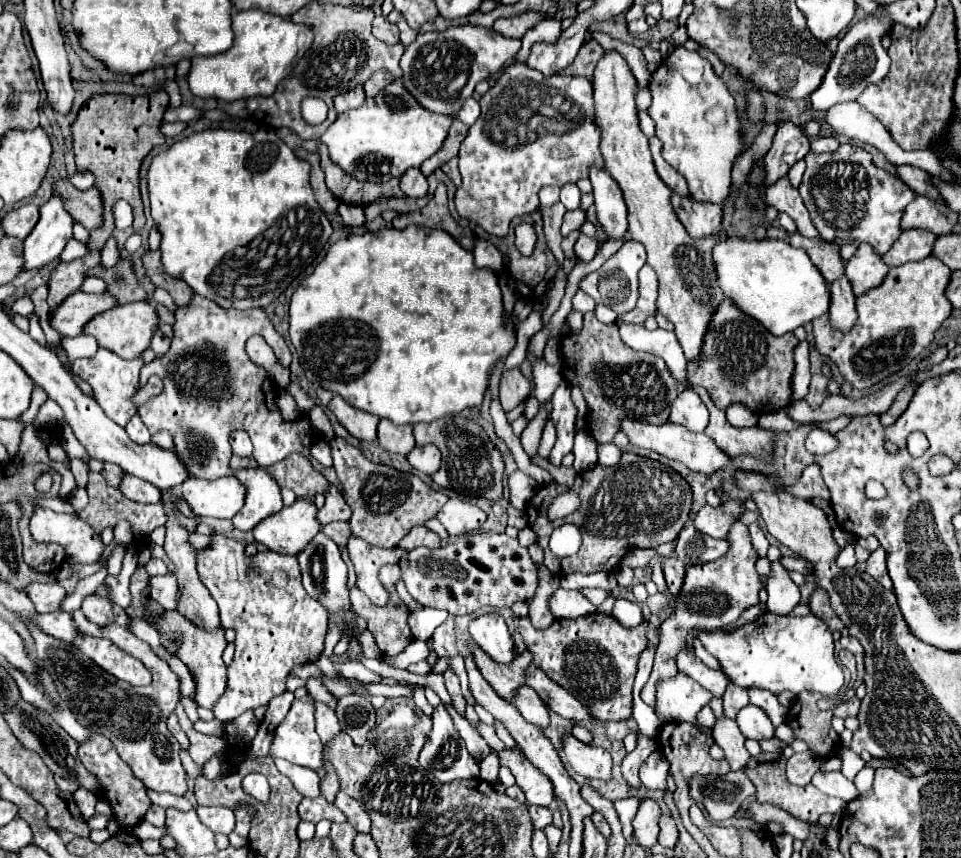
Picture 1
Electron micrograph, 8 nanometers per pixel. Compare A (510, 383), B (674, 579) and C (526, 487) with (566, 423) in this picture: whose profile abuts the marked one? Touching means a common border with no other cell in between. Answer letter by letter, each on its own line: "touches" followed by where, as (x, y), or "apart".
A: apart
B: apart
C: apart

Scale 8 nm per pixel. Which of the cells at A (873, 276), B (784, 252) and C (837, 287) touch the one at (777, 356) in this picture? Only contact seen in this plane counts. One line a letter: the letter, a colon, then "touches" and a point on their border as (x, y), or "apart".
A: apart
B: touches (756, 319)
C: apart

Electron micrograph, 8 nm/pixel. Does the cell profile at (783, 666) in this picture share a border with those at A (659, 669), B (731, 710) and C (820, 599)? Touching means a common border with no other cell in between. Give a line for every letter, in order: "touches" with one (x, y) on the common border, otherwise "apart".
A: touches (712, 630)
B: touches (738, 685)
C: touches (822, 621)

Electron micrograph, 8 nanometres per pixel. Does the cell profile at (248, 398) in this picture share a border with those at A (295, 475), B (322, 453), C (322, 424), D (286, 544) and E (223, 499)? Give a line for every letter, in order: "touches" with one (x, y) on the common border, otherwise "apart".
A: touches (279, 461)
B: touches (312, 445)
C: touches (314, 426)
D: touches (267, 517)
E: touches (226, 476)

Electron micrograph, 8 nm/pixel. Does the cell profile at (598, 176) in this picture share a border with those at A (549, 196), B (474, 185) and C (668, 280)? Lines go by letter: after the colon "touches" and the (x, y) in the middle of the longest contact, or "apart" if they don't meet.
A: apart
B: touches (594, 165)
C: touches (622, 197)

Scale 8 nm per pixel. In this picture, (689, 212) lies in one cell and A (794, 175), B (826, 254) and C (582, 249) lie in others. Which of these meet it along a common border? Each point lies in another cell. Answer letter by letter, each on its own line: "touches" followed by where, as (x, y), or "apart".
A: apart
B: apart
C: apart

